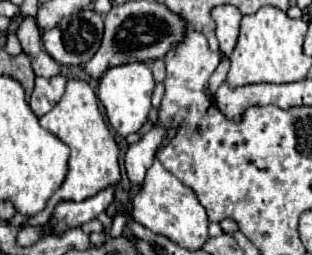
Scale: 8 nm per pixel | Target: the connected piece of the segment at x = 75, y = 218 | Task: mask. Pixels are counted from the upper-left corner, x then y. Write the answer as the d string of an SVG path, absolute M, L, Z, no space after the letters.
M114 185L108 189L102 189L98 195L88 197L80 203L74 201L62 201L54 207L54 217L58 219L56 233L62 233L72 227L80 227L82 223L88 223L90 219L96 219L102 211L108 209L108 205L114 199Z

